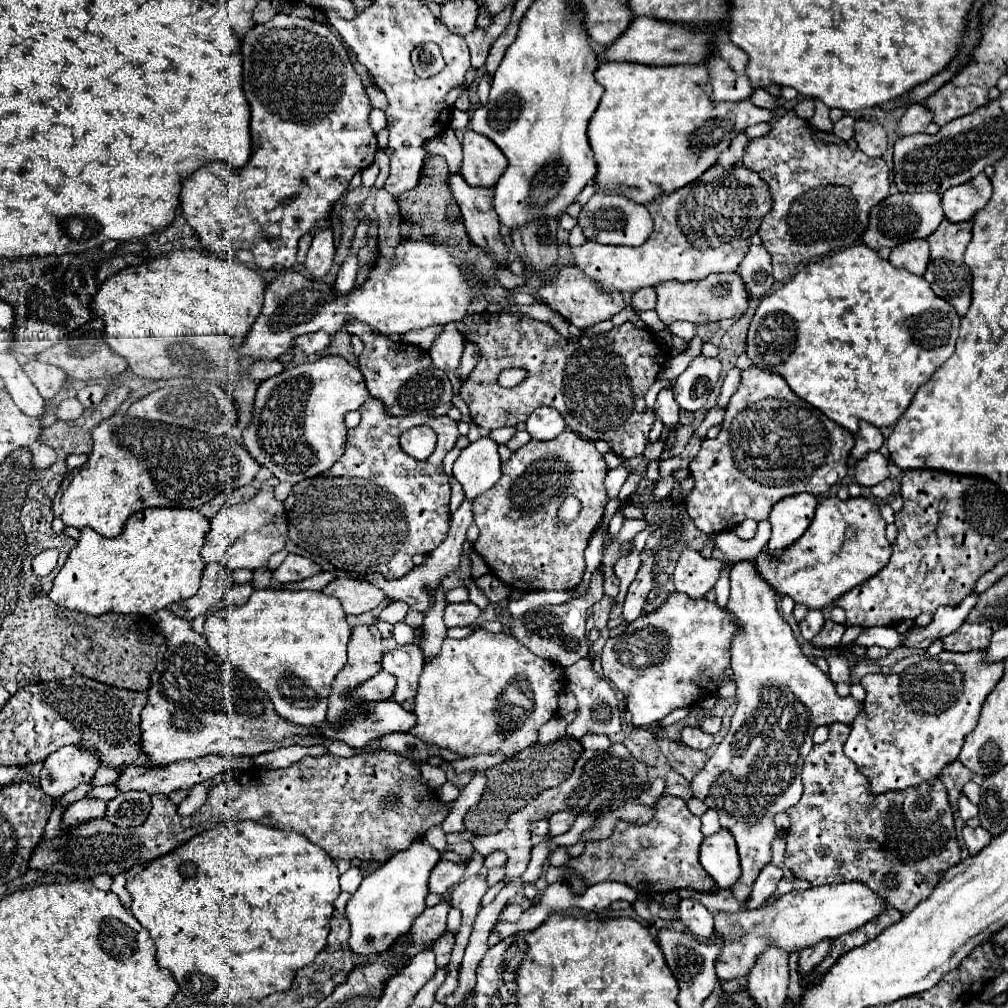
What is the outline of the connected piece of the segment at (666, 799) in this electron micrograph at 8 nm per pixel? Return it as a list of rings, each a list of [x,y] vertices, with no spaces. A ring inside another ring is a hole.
[[[664,795],[654,805],[652,821],[644,825],[632,825],[632,821],[618,821],[612,837],[608,841],[588,841],[584,853],[572,859],[568,865],[586,877],[586,883],[578,877],[568,877],[576,893],[582,893],[586,885],[596,885],[602,881],[618,881],[630,885],[640,895],[654,897],[656,893],[670,893],[678,889],[694,889],[700,893],[716,891],[716,883],[708,877],[698,861],[698,847],[704,839],[700,831],[700,817],[688,811],[680,797]]]

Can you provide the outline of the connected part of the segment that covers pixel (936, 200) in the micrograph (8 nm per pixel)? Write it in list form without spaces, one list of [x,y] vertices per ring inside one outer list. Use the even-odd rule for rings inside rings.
[[[894,193],[870,209],[870,223],[862,233],[862,243],[874,251],[880,247],[896,247],[910,239],[928,237],[940,223],[944,213],[940,207],[940,193]]]

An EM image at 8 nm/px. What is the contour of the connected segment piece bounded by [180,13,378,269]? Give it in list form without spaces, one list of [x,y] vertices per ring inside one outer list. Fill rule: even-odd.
[[[278,13],[246,33],[242,61],[244,95],[252,111],[252,157],[240,169],[230,169],[224,161],[210,161],[194,171],[182,181],[180,207],[206,251],[248,249],[254,253],[254,263],[260,269],[272,269],[274,265],[290,269],[296,263],[300,237],[344,197],[354,173],[372,165],[378,151],[376,135],[368,125],[372,105],[346,47],[322,23]],[[288,197],[294,197],[292,203],[284,203]]]

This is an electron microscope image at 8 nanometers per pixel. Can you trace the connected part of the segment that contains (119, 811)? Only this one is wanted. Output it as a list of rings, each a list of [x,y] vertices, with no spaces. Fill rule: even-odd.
[[[144,791],[120,793],[108,801],[106,817],[110,823],[120,827],[136,827],[146,821],[150,813],[150,795]]]

